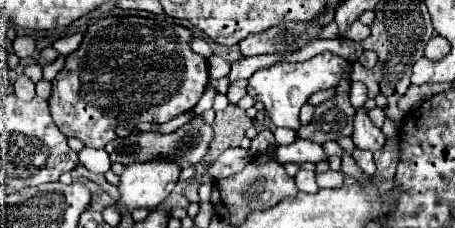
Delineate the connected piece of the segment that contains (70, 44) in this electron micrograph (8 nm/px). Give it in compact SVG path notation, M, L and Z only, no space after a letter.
M76 32L76 34L72 34L72 36L64 36L64 38L58 38L52 46L60 52L60 54L64 54L64 56L68 56L68 54L72 54L78 46L80 46L80 42L82 42L82 34L80 32Z

